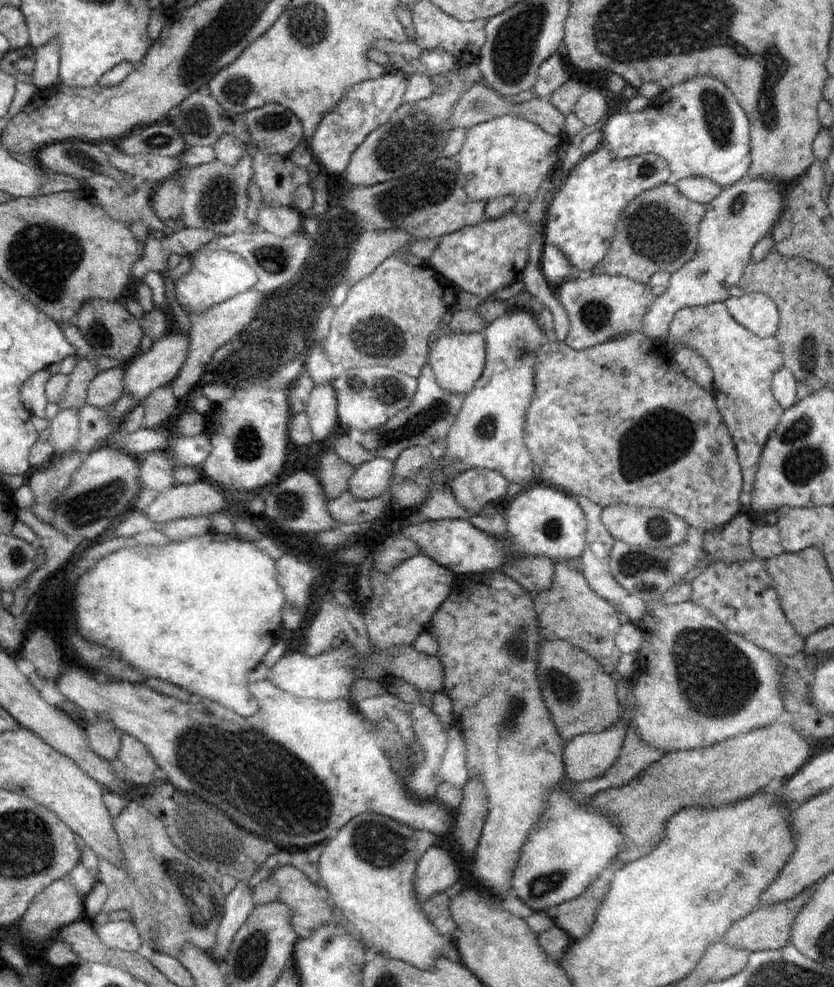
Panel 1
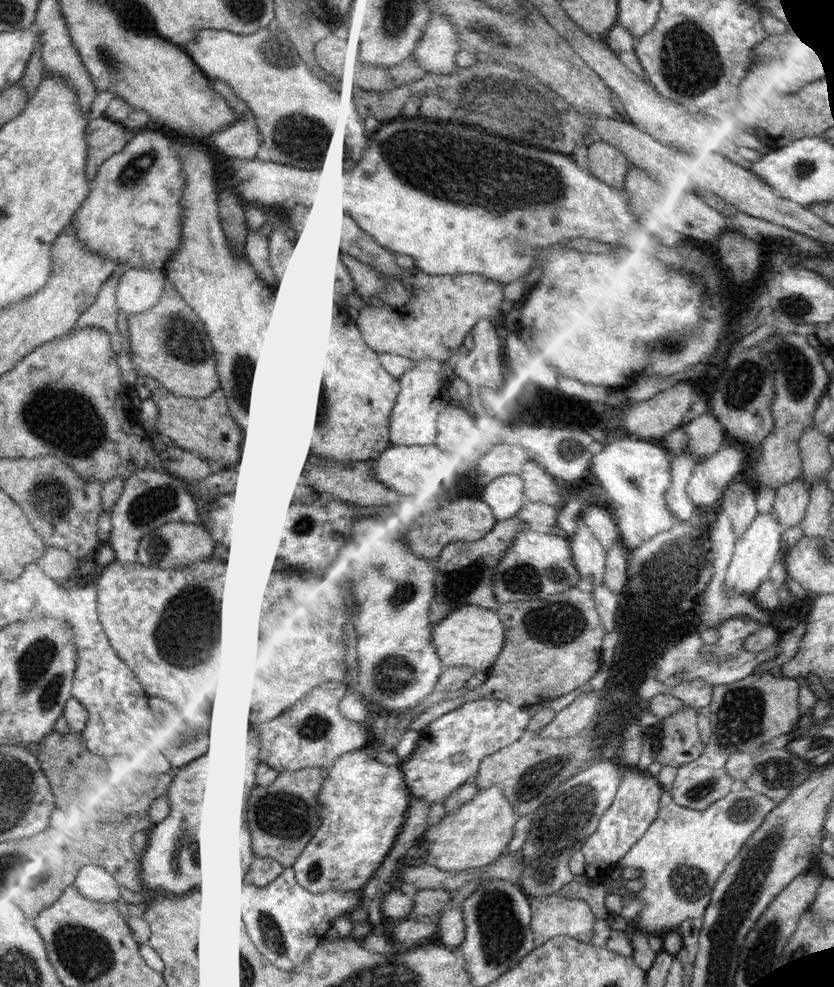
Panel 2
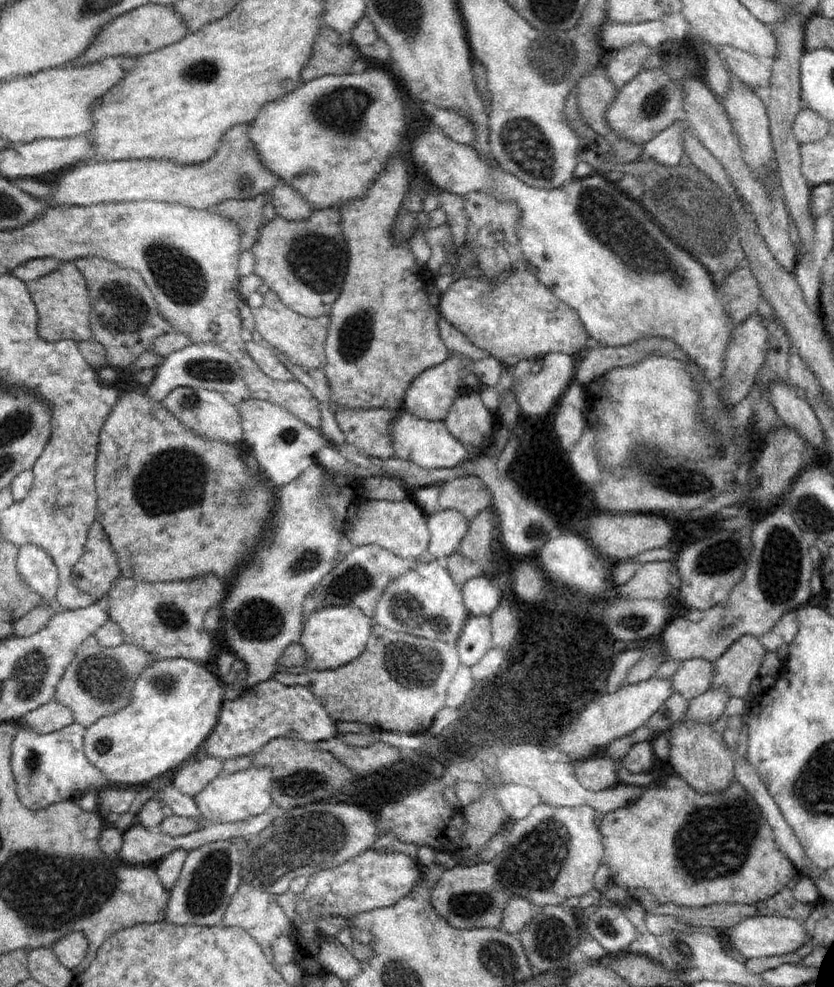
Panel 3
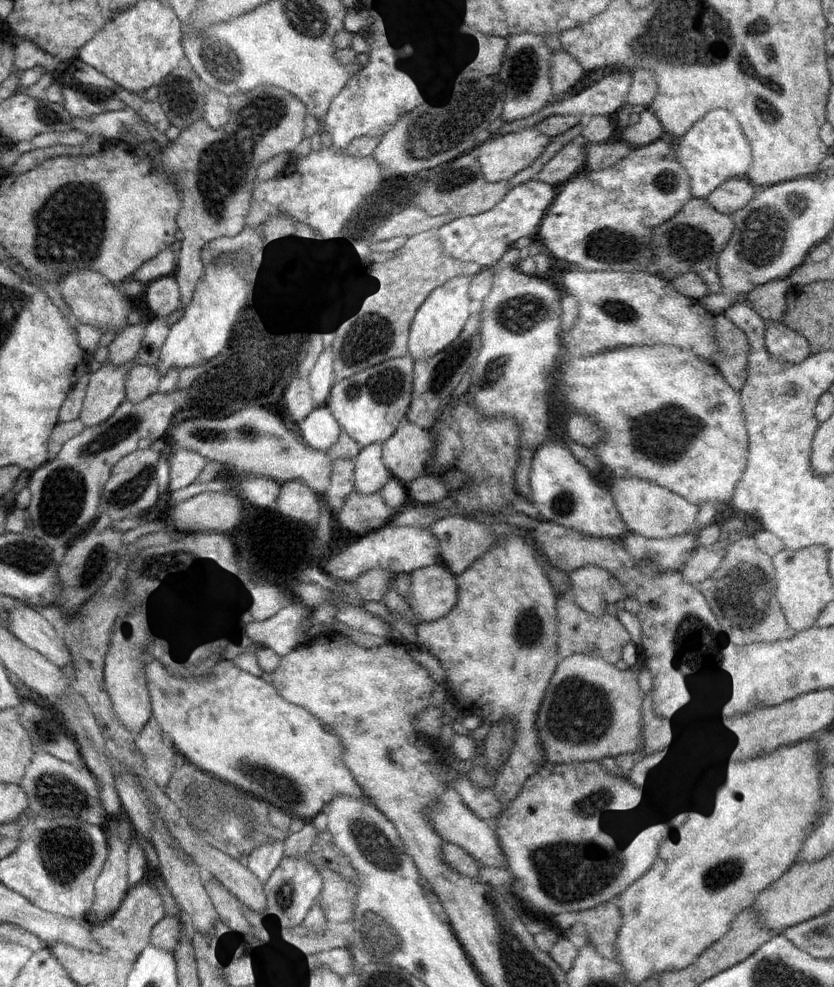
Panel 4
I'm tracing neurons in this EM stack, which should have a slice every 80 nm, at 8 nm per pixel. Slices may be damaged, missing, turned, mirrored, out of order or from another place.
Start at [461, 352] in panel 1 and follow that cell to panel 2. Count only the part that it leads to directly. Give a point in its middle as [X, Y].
[469, 636]

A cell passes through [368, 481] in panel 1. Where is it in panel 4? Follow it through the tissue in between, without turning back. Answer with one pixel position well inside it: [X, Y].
[370, 474]

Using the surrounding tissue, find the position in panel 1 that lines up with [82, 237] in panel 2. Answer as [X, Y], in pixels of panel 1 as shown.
[635, 829]

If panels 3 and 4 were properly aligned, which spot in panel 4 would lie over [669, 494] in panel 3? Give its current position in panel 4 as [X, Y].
[163, 551]

